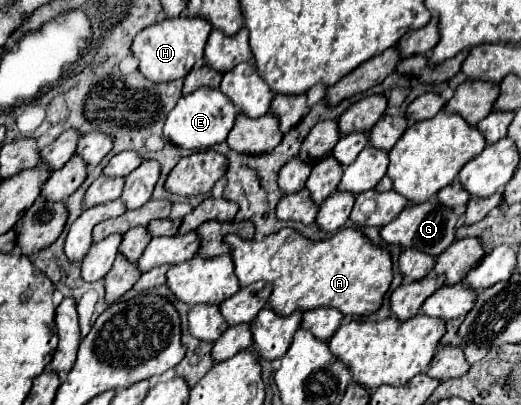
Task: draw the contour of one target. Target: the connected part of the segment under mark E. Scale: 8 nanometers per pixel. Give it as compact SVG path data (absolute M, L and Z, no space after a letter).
M200 88L188 96L182 96L174 106L174 110L166 116L164 138L168 138L174 146L182 150L208 150L214 144L220 144L226 140L236 114L238 110L220 90Z

